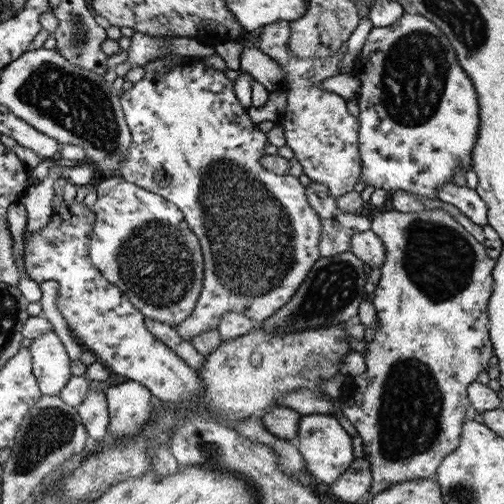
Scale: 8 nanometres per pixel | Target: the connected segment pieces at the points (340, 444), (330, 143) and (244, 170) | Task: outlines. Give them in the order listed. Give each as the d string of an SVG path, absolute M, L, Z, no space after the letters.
M331 414L301 415L296 432L297 450L303 457L306 470L311 476L331 485L354 459L351 436L339 425L337 419Z
M286 21L263 25L259 29L257 48L277 61L277 65L285 71L285 82L281 90L285 92L286 109L278 122L283 129L284 145L291 149L293 158L299 162L305 176L310 181L325 184L329 194L336 198L353 190L361 176L357 142L359 122L347 112L347 100L333 92L321 90L321 81L339 74L338 63L343 50L331 54L329 58L293 58L287 50L289 25Z
M165 54L163 58L155 58L151 62L145 62L141 67L143 78L139 82L133 83L131 88L119 97L120 107L124 114L123 119L130 132L132 144L129 145L125 157L119 163L118 174L123 177L125 182L133 183L153 194L161 195L165 200L173 203L181 211L184 222L190 228L191 233L198 239L203 266L201 291L189 318L175 326L177 334L183 342L190 343L191 338L195 338L199 332L216 329L219 318L225 312L239 312L256 325L263 319L270 317L273 312L293 297L305 275L307 275L307 271L320 258L317 249L320 238L319 216L305 198L305 186L302 186L298 179L273 174L272 171L265 170L261 166L261 157L265 155L263 148L267 138L258 129L257 124L253 124L249 120L247 108L241 106L235 98L232 82L223 75L223 72L200 65L197 58L173 56L173 54Z

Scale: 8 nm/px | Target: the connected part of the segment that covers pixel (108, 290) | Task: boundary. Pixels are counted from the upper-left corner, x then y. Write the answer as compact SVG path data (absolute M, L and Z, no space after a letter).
M62 198L62 201L59 203L59 206L53 210L49 223L46 224L45 227L39 228L36 234L33 235L30 233L26 235L25 244L24 244L24 270L27 271L27 275L34 282L43 283L52 281L56 284L56 298L55 298L55 306L59 313L61 313L61 317L65 319L65 324L67 325L67 329L69 332L75 337L75 340L82 346L84 350L90 351L96 357L97 362L101 363L106 367L107 370L110 370L112 373L119 374L119 376L124 376L127 378L128 382L134 381L137 382L140 386L145 387L149 392L151 392L154 400L159 400L159 402L191 402L191 398L195 398L199 392L201 392L201 383L199 383L199 375L197 375L197 370L191 369L187 364L174 354L173 350L169 349L168 346L165 346L160 340L157 340L146 328L144 325L144 316L139 312L139 310L135 309L131 302L110 282L107 282L105 278L101 276L101 273L97 271L90 262L89 252L88 252L88 235L92 230L94 224L94 214L92 211L85 206L83 202L78 202L73 198L73 200L65 202Z

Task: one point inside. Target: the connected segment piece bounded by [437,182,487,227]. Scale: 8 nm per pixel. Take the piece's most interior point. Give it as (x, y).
(467, 201)

